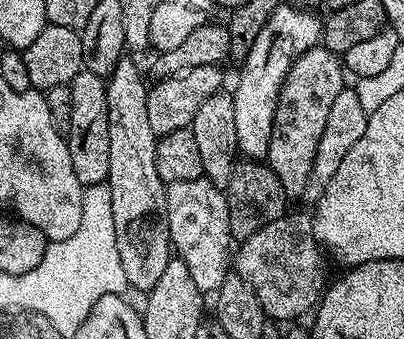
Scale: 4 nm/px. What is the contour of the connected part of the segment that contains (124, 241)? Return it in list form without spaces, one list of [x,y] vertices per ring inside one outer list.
[[[130,58],[117,62],[117,66],[106,77],[107,105],[109,106],[109,174],[106,184],[113,194],[113,227],[117,229],[117,251],[121,253],[121,266],[125,269],[125,278],[132,289],[146,294],[157,286],[157,281],[165,271],[165,266],[173,258],[169,218],[167,217],[167,189],[157,174],[157,137],[149,127],[147,108],[148,81],[143,81],[143,72]]]

